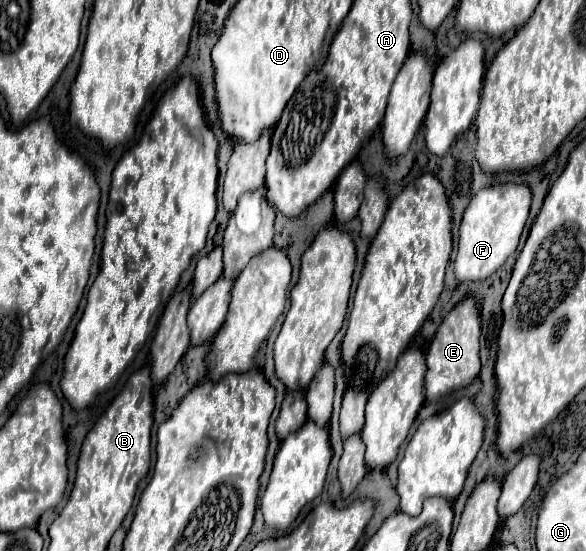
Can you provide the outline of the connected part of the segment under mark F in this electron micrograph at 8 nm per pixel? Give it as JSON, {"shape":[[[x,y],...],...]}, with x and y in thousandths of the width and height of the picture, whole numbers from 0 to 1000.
{"shape":[[[845,334],[817,345],[794,377],[783,454],[776,468],[776,497],[783,512],[817,512],[834,505],[879,457],[906,374],[906,345],[899,334]]]}

